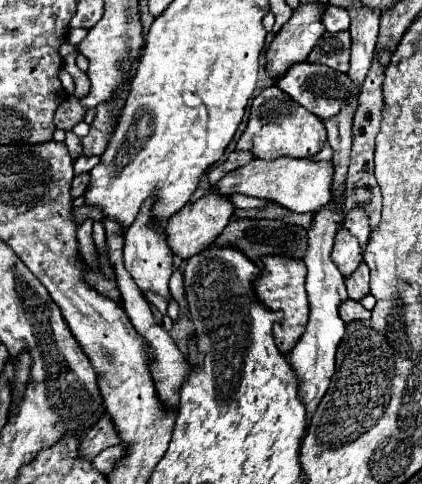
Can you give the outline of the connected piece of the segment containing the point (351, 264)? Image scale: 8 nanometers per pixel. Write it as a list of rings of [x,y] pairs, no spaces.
[[[346,228],[338,230],[338,236],[334,238],[334,248],[330,252],[330,258],[334,258],[334,264],[338,266],[338,270],[342,272],[344,278],[350,276],[358,268],[358,264],[362,262],[358,240],[354,236],[350,236],[350,232]]]

